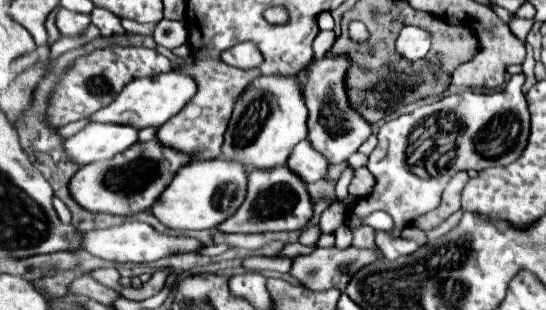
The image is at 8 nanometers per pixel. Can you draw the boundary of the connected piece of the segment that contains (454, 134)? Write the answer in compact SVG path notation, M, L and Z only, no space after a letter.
M523 73L515 74L507 82L505 92L481 94L465 90L383 124L377 134L379 144L367 162L377 184L351 212L357 216L367 216L375 210L387 212L395 222L391 234L399 236L417 216L439 206L441 194L453 174L461 170L481 172L515 162L529 138L529 112L522 92L524 82Z

